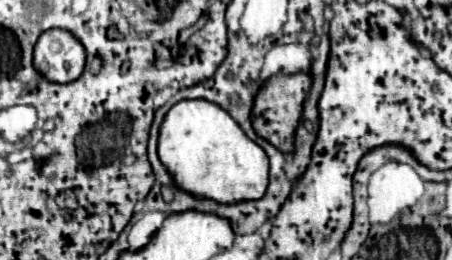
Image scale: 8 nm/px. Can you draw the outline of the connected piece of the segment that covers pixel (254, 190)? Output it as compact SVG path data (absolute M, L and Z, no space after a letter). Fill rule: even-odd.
M192 99L176 103L160 125L158 157L172 173L178 189L194 197L208 197L216 203L256 201L268 187L268 155L246 137L240 125L216 103Z

